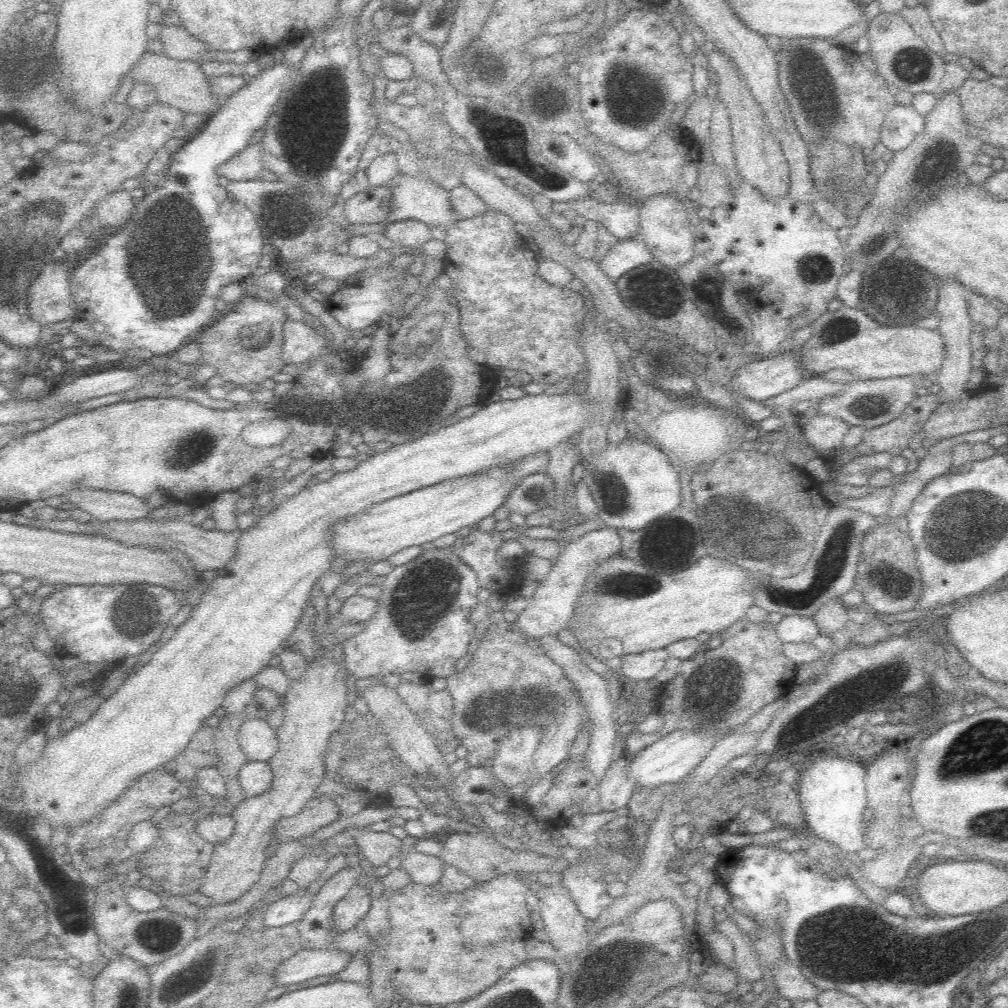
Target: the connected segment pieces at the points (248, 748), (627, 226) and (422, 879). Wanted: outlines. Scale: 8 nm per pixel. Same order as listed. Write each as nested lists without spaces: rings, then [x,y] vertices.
[[[247,718],[238,732],[238,742],[248,760],[264,761],[278,750],[276,730],[266,720]]]
[[[586,196],[572,207],[567,217],[574,223],[574,229],[593,221],[601,228],[606,240],[624,241],[639,235],[640,220],[636,206],[624,202],[606,204]]]
[[[410,849],[409,853],[402,857],[399,868],[405,870],[414,884],[438,885],[443,873],[443,860],[438,856],[418,853]]]

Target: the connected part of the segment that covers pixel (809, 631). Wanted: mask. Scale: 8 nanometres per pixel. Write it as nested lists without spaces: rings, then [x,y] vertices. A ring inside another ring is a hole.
[[[788,614],[776,620],[776,632],[783,643],[811,642],[819,634],[813,617]]]

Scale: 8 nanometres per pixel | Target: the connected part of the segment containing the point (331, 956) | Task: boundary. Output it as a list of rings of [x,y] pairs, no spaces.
[[[300,949],[274,970],[275,985],[302,984],[314,976],[342,972],[348,964],[348,954],[336,949]]]

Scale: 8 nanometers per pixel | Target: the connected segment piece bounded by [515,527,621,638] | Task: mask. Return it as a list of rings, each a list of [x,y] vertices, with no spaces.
[[[615,528],[591,530],[579,537],[570,537],[568,544],[558,554],[556,562],[552,563],[546,578],[539,582],[533,596],[528,599],[526,608],[515,620],[518,628],[532,638],[538,638],[544,634],[558,634],[562,628],[567,629],[566,624],[572,618],[578,596],[582,594],[582,586],[589,576],[588,570],[592,570],[600,559],[606,560],[613,555],[618,555],[620,549],[621,538]]]

